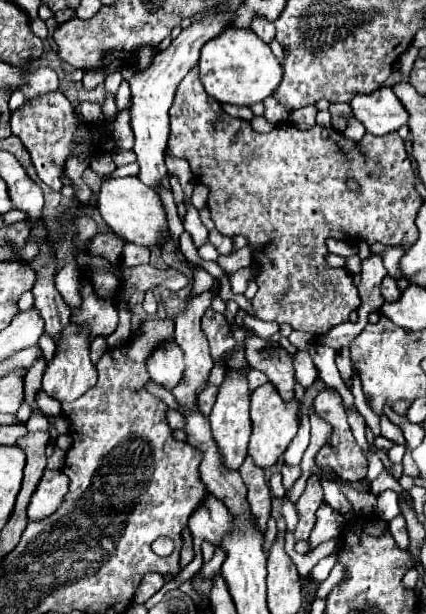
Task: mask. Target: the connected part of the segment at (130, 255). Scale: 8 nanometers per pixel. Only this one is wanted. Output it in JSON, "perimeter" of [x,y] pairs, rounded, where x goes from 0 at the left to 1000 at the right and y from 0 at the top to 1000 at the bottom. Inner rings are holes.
{"perimeter":[[[293,397],[289,430],[350,430],[350,407],[322,397]]]}

